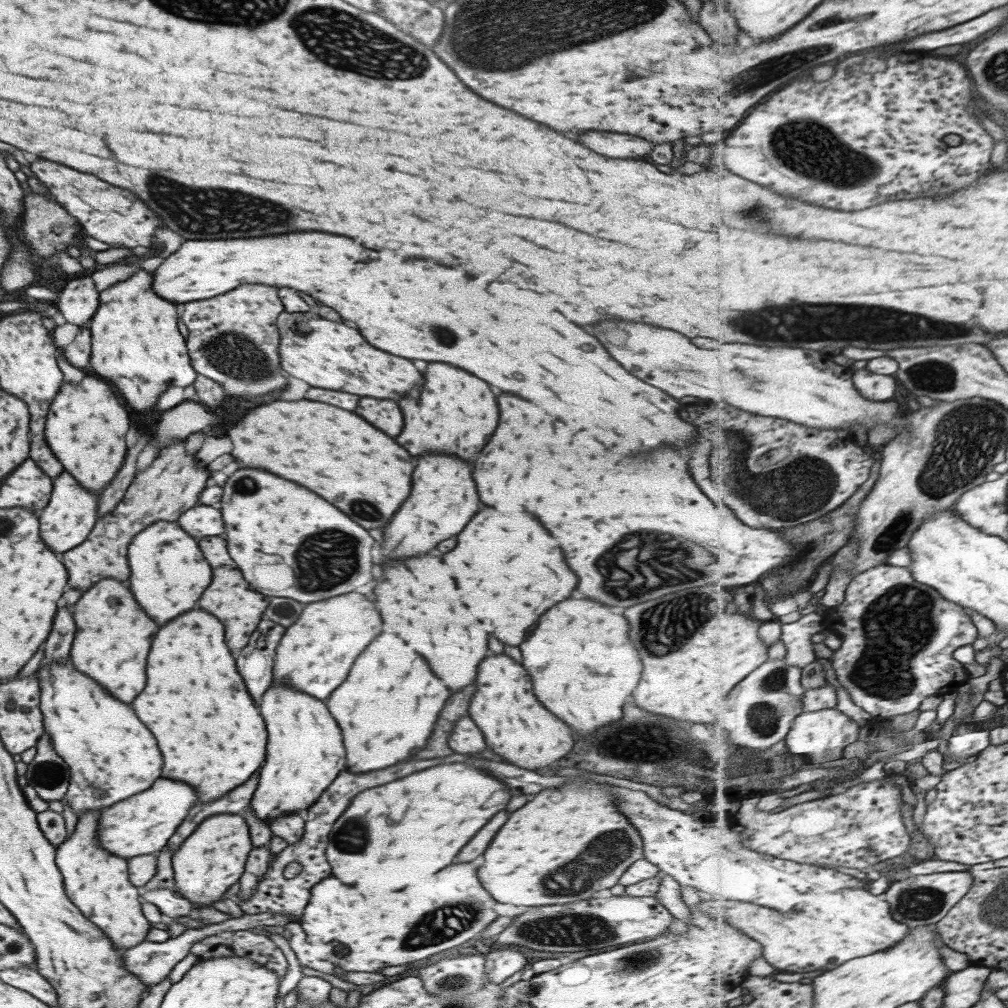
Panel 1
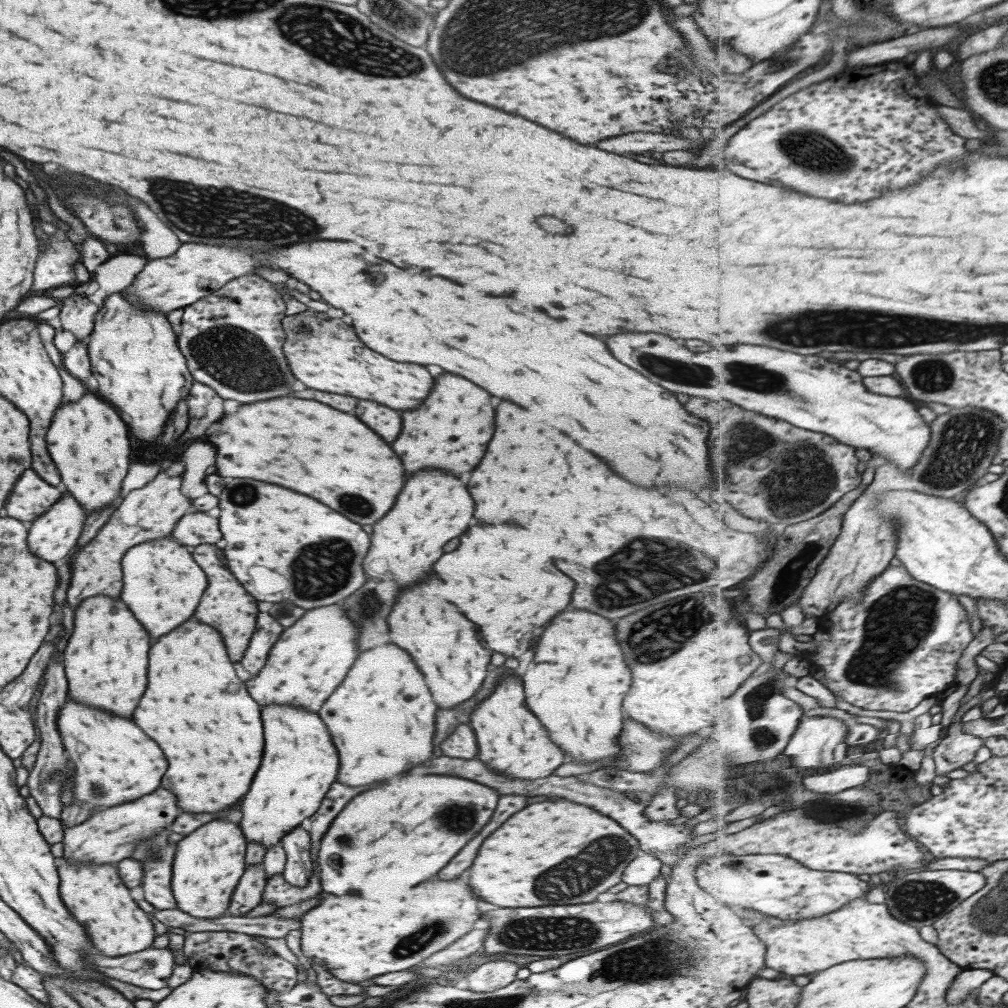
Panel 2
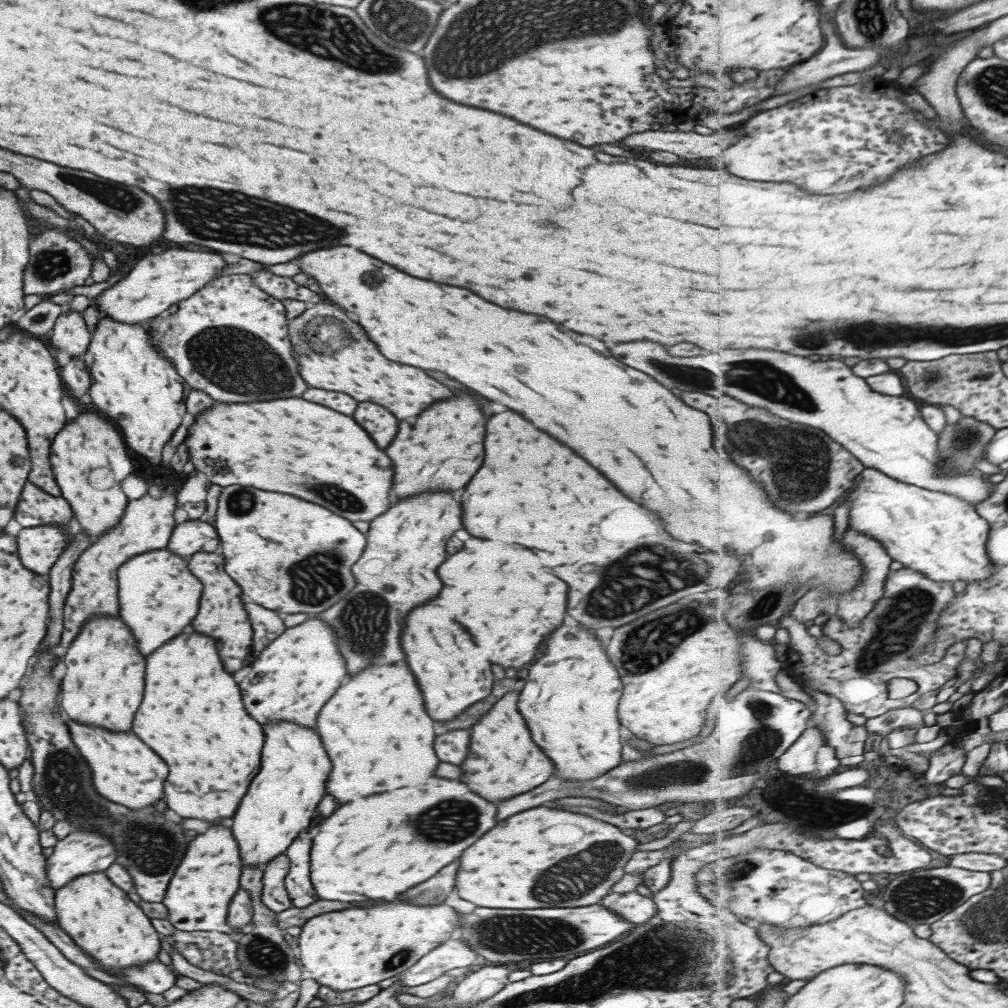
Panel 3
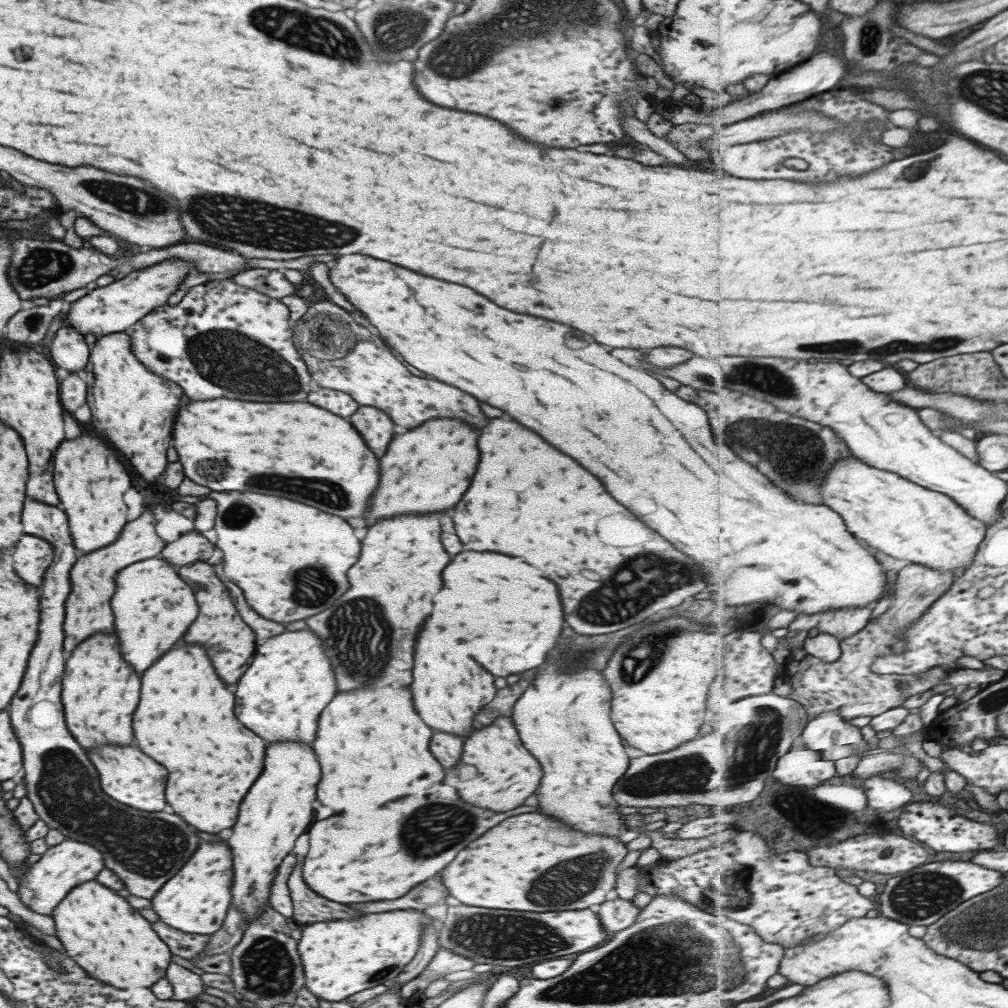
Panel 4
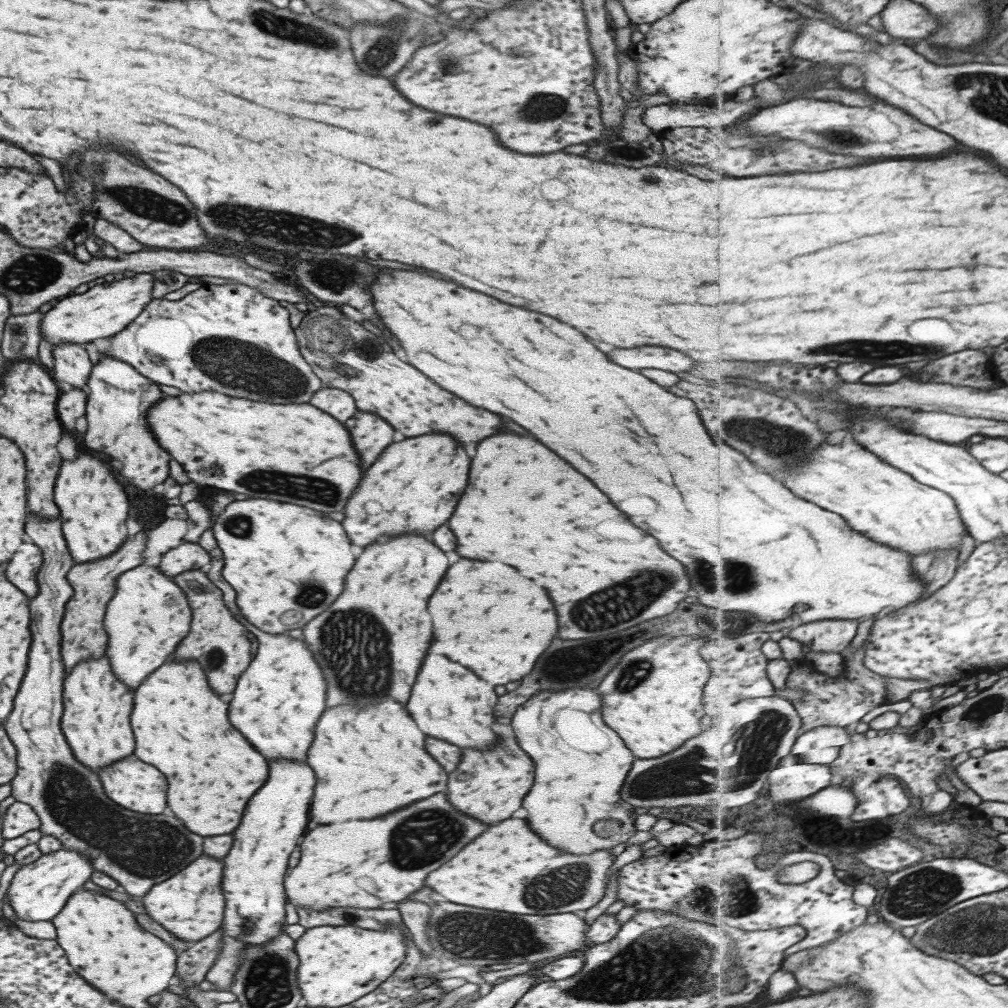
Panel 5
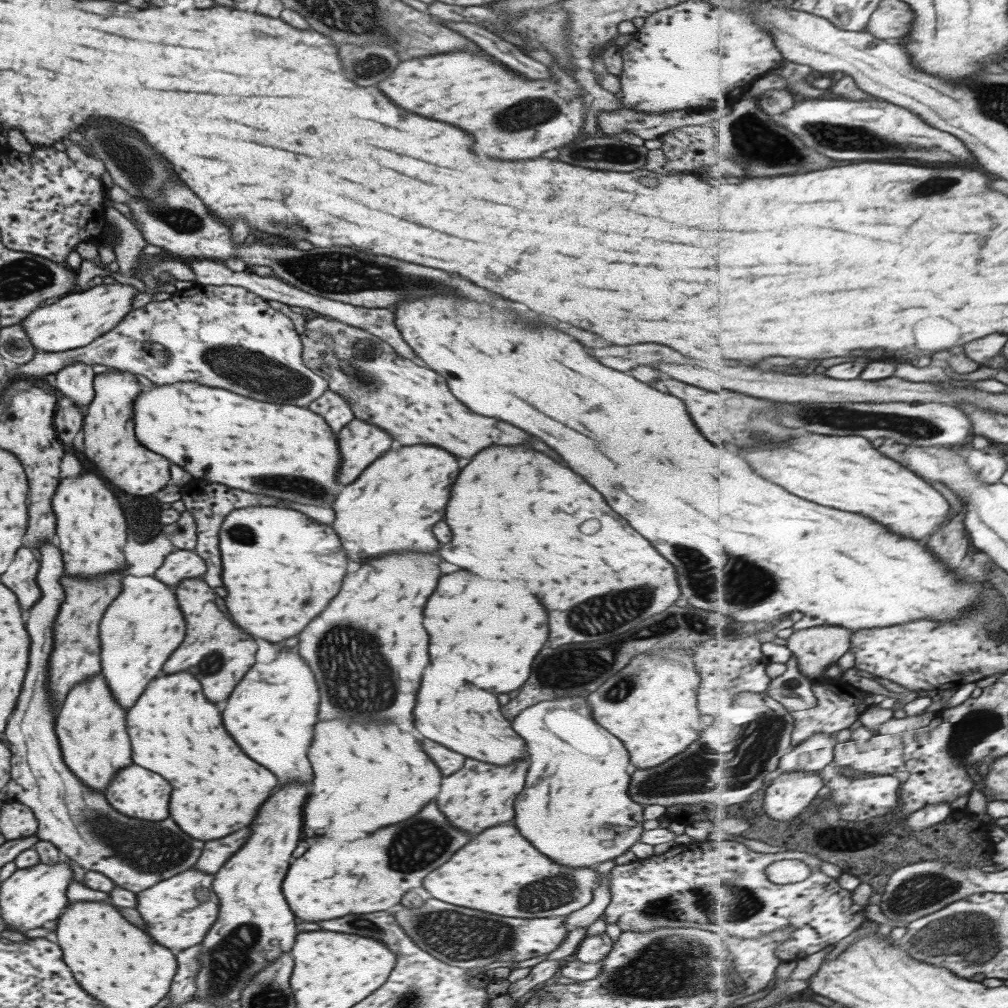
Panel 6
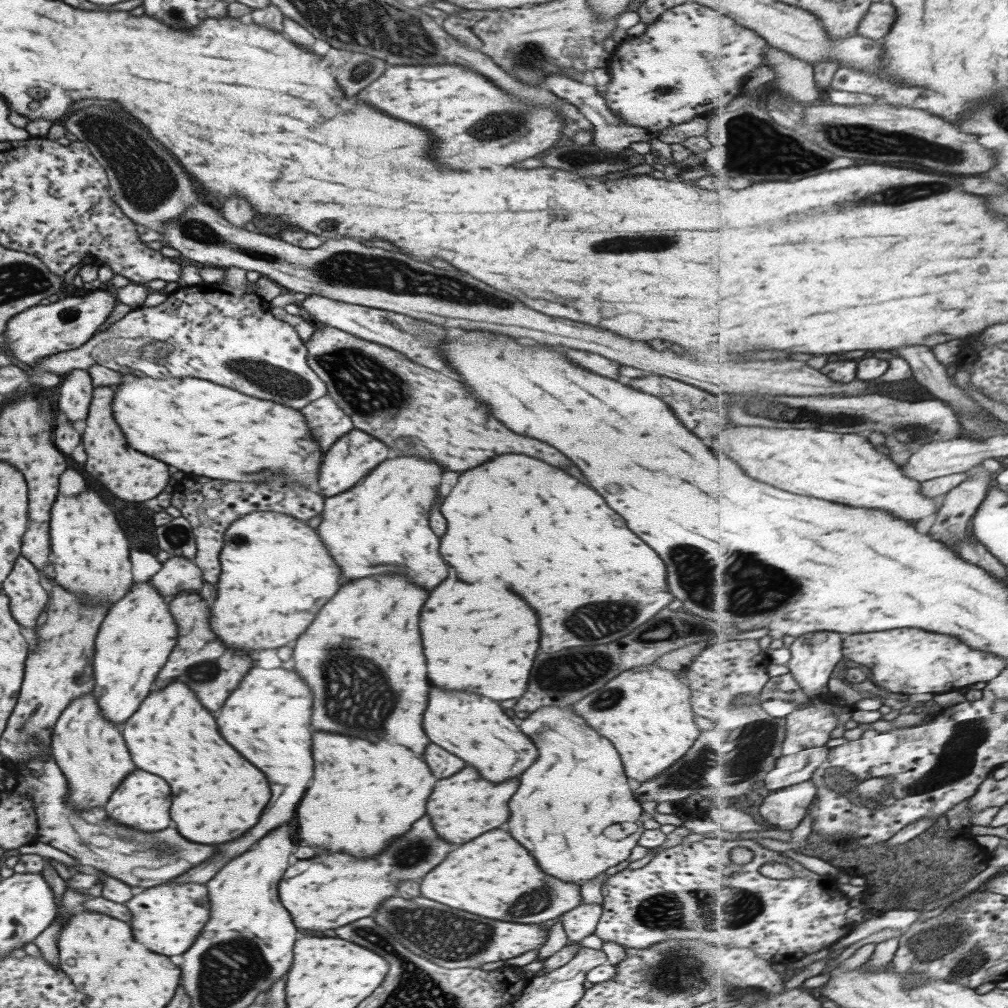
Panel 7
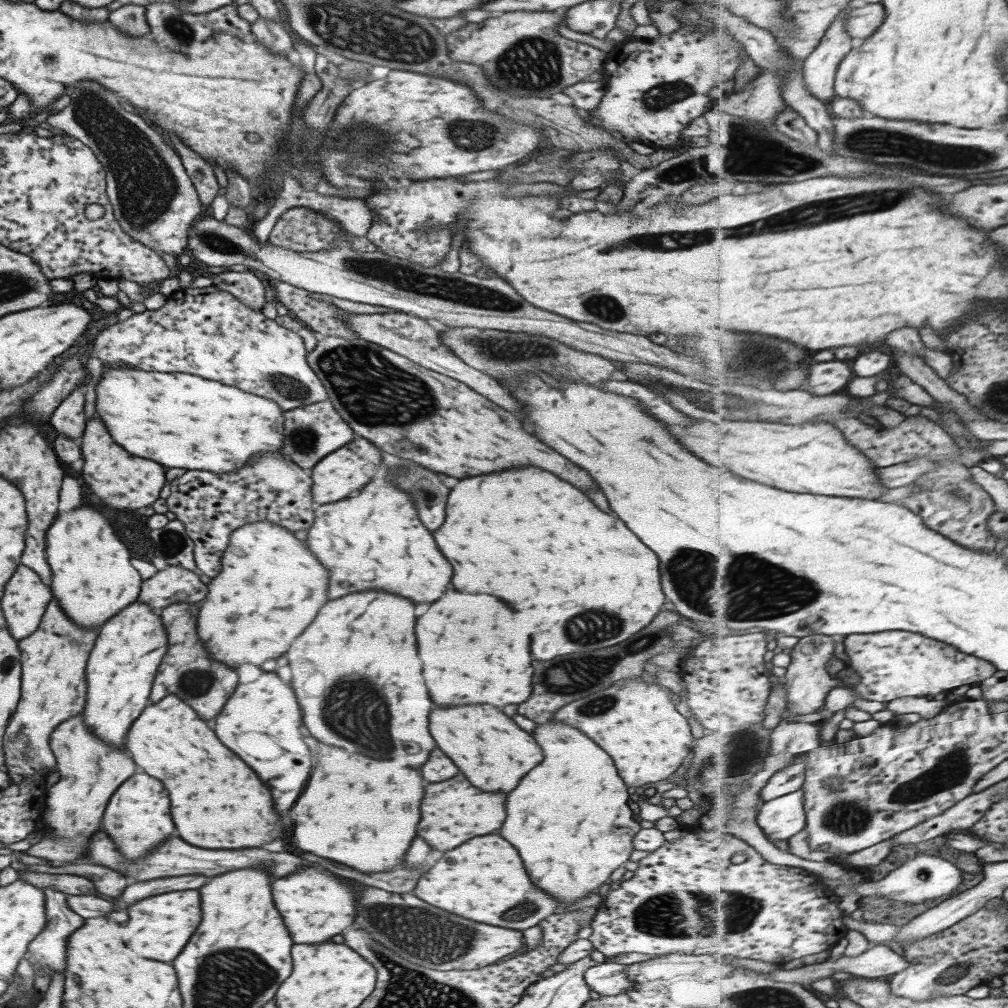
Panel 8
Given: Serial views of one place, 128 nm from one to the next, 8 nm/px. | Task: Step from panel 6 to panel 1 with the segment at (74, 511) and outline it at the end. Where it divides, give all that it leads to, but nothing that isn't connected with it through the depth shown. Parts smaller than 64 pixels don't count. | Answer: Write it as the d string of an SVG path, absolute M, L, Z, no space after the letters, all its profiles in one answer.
M85 373L77 386L63 382L53 398L45 420L45 442L63 470L69 472L81 488L100 494L121 468L127 430L129 416L123 400L115 396L105 380Z

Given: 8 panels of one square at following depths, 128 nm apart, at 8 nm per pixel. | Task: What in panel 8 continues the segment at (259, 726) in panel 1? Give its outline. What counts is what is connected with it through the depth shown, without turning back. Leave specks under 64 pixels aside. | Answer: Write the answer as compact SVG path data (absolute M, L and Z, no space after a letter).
M165 696L165 698L159 700L157 704L145 706L143 712L139 714L139 718L131 724L129 732L127 732L125 738L123 738L123 745L125 745L126 750L129 750L131 760L133 760L145 774L157 778L157 780L163 784L163 788L167 790L167 796L169 796L169 800L171 800L171 810L169 810L169 812L171 812L173 824L175 824L175 832L177 832L177 836L179 836L183 842L195 844L197 848L219 848L219 850L227 848L227 850L235 850L235 848L257 848L257 846L263 846L263 844L273 842L275 836L279 836L279 838L283 836L285 828L283 828L283 824L279 824L281 818L279 818L279 816L275 814L275 810L273 810L273 802L271 802L269 790L261 784L261 780L259 780L231 750L227 750L227 748L215 738L215 734L207 728L207 722L199 720L199 718L195 716L195 712L193 712L187 704L183 704L179 698L175 698L175 696Z

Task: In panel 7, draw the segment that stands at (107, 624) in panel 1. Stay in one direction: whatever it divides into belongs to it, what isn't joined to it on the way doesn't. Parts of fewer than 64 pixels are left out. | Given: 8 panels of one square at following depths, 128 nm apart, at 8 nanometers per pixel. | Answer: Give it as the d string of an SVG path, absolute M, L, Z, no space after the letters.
M93 692L71 700L59 714L51 731L50 750L67 782L67 804L75 810L103 806L123 776L135 770L121 734L111 720L101 716Z

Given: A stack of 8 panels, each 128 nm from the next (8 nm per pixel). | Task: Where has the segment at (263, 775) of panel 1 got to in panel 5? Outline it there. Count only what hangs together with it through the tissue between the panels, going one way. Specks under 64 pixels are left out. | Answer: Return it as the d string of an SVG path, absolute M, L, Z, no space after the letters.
M283 759L271 762L267 782L251 796L243 810L243 818L233 832L233 846L223 858L220 886L225 900L218 929L221 948L204 976L204 980L215 986L213 991L229 991L243 947L265 945L284 932L286 895L282 885L288 872L289 855L307 826L313 786L315 778L307 764Z

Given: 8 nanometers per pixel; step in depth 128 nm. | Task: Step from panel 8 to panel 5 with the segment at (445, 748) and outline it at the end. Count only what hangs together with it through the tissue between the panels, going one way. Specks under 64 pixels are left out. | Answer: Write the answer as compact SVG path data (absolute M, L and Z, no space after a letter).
M433 644L429 648L429 656L423 660L423 664L425 666L419 668L417 680L411 688L409 702L405 704L409 716L415 720L417 728L431 738L445 740L453 746L459 746L460 749L491 750L499 742L497 734L491 730L491 724L495 722L493 706L497 702L497 696L493 694L493 690L471 674L463 676L463 670L459 666L453 666L453 664L449 664L449 660L445 656L435 654Z

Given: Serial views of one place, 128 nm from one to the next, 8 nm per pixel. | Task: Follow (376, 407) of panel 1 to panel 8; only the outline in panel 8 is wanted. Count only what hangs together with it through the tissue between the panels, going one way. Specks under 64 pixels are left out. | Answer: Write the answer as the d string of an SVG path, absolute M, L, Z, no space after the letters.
M359 437L342 445L339 449L327 453L311 468L311 496L315 505L329 504L349 497L379 473L381 451L365 438Z

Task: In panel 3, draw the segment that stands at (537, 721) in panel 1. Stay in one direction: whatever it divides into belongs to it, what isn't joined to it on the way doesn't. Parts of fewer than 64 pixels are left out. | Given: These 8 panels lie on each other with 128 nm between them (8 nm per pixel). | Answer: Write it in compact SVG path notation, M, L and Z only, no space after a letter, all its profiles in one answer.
M515 690L505 692L495 704L491 704L487 714L483 714L470 727L471 740L469 730L459 729L437 736L433 744L433 750L437 752L437 758L441 762L461 766L463 774L459 782L467 784L471 792L475 792L491 804L507 800L521 792L529 792L537 784L543 784L543 780L547 780L553 772L551 762L541 752L541 748L531 740L531 732L527 730L525 720L517 712L517 695L519 694Z

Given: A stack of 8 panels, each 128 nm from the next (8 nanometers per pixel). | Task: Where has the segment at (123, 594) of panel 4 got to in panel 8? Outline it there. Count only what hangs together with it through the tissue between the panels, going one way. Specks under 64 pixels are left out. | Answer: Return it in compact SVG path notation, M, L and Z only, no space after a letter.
M133 602L129 608L123 608L119 614L115 614L111 620L107 620L107 624L103 624L97 632L96 640L93 648L87 658L85 666L85 706L83 707L83 724L85 728L89 728L91 732L96 732L100 740L103 740L107 746L115 746L117 750L126 750L123 745L125 732L129 730L131 722L135 720L135 716L139 716L139 712L147 706L147 698L149 698L149 688L155 676L155 670L159 666L159 660L162 660L165 654L165 628L161 626L159 612L151 610L149 606L141 604L141 602Z

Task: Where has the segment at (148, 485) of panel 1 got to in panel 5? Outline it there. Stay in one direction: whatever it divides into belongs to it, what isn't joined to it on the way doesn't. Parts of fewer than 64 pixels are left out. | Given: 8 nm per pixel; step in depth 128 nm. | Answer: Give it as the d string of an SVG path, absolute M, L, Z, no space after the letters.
M141 530L137 534L134 534L133 538L126 537L124 543L109 556L101 560L93 560L93 562L72 564L71 568L67 571L65 580L69 582L72 588L72 595L67 600L67 603L65 603L63 618L59 625L61 636L60 658L65 673L69 672L79 662L103 656L105 644L107 644L105 642L107 634L103 632L103 626L101 626L105 606L107 606L109 598L115 592L115 580L117 576L141 564L145 541L147 541L147 530Z

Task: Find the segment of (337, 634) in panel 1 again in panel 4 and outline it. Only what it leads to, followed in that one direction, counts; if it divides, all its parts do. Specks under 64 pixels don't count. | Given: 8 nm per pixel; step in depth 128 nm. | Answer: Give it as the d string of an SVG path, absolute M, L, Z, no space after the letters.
M309 630L283 632L279 636L267 638L254 648L253 660L243 676L235 684L235 718L251 732L255 732L267 744L273 742L303 742L311 744L315 738L315 724L319 712L335 696L335 680L331 674L329 660L321 652L319 638L311 636Z

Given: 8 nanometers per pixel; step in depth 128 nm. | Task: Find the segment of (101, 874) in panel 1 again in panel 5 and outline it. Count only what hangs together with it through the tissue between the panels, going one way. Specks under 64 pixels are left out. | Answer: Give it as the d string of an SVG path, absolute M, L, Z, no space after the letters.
M85 889L75 891L50 923L56 933L54 940L64 950L71 968L108 1000L121 994L141 1003L166 990L172 982L176 971L173 949L137 926L133 914L117 900Z

